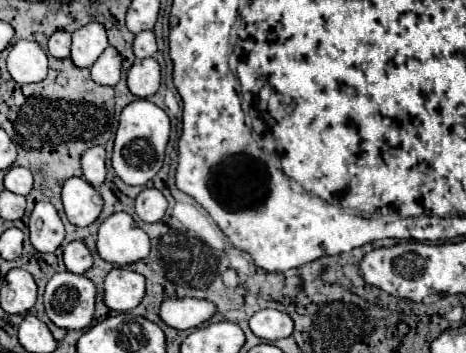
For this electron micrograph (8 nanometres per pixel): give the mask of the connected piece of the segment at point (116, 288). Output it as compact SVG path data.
M111 269L105 277L105 305L119 313L135 309L145 297L143 275L129 269Z

